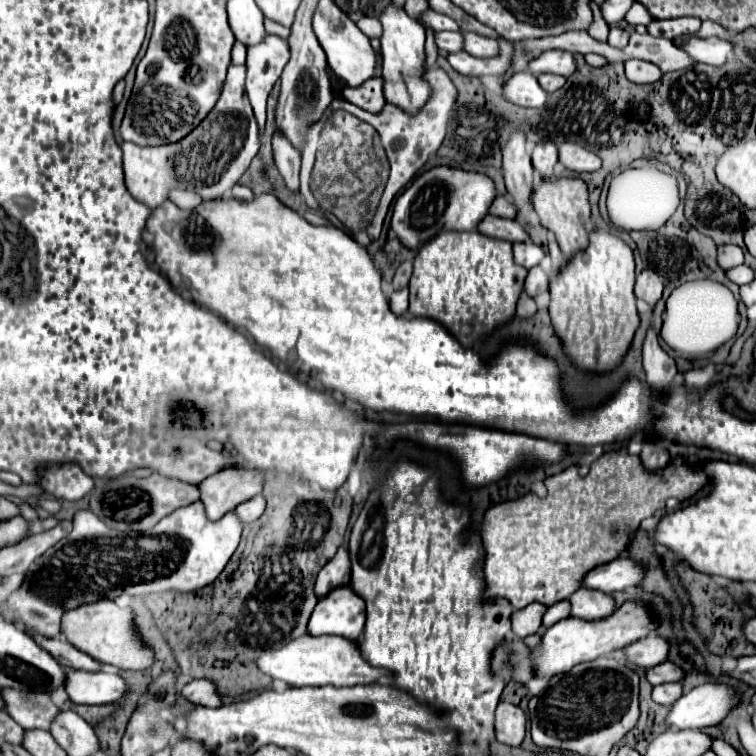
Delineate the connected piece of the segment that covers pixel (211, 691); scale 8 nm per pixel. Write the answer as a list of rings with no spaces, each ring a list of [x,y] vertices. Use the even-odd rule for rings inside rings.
[[[192,680],[190,684],[184,686],[182,696],[192,704],[220,706],[220,696],[216,692],[216,686],[210,680]]]

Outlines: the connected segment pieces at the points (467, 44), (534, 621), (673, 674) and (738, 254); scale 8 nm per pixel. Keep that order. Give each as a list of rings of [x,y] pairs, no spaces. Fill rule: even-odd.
[[[462,32],[462,38],[464,38],[464,50],[472,56],[488,58],[498,52],[496,40],[492,40],[492,38],[486,38],[486,36],[480,36],[474,32]]]
[[[532,602],[522,610],[516,610],[512,614],[512,632],[520,638],[536,634],[540,628],[540,614],[544,614],[544,606],[540,602]]]
[[[662,662],[658,666],[652,666],[646,670],[646,680],[656,686],[656,684],[666,684],[666,682],[680,682],[684,672],[674,666],[672,662]]]
[[[732,244],[718,246],[718,264],[724,270],[730,270],[734,266],[744,264],[744,250],[740,246],[732,246]]]

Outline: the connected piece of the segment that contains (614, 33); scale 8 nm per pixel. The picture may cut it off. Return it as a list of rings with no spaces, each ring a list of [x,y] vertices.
[[[612,26],[612,28],[610,28],[608,42],[610,42],[612,46],[616,46],[616,48],[624,48],[624,46],[628,44],[628,38],[630,38],[628,30],[620,30],[620,26]]]

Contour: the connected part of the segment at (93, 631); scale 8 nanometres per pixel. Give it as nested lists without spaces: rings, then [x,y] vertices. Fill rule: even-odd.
[[[100,600],[98,604],[66,612],[62,618],[62,634],[72,646],[102,664],[110,664],[120,670],[146,670],[154,664],[154,648],[138,634],[134,620],[136,614],[132,610],[118,608],[112,600]]]

